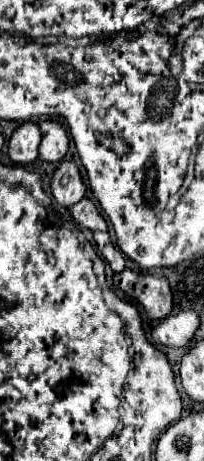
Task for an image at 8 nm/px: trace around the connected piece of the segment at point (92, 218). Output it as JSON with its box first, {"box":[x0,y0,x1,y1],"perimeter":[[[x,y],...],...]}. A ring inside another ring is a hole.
{"box":[69,196,107,230],"perimeter":[[[87,196],[83,200],[79,200],[77,204],[71,204],[69,212],[75,218],[75,222],[83,224],[89,230],[107,230],[107,222],[99,214],[95,202],[91,198],[87,198]]]}

